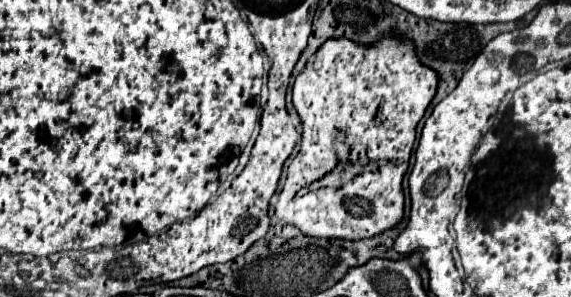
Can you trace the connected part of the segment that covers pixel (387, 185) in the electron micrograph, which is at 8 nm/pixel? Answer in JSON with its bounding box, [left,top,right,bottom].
[275,31,439,241]

